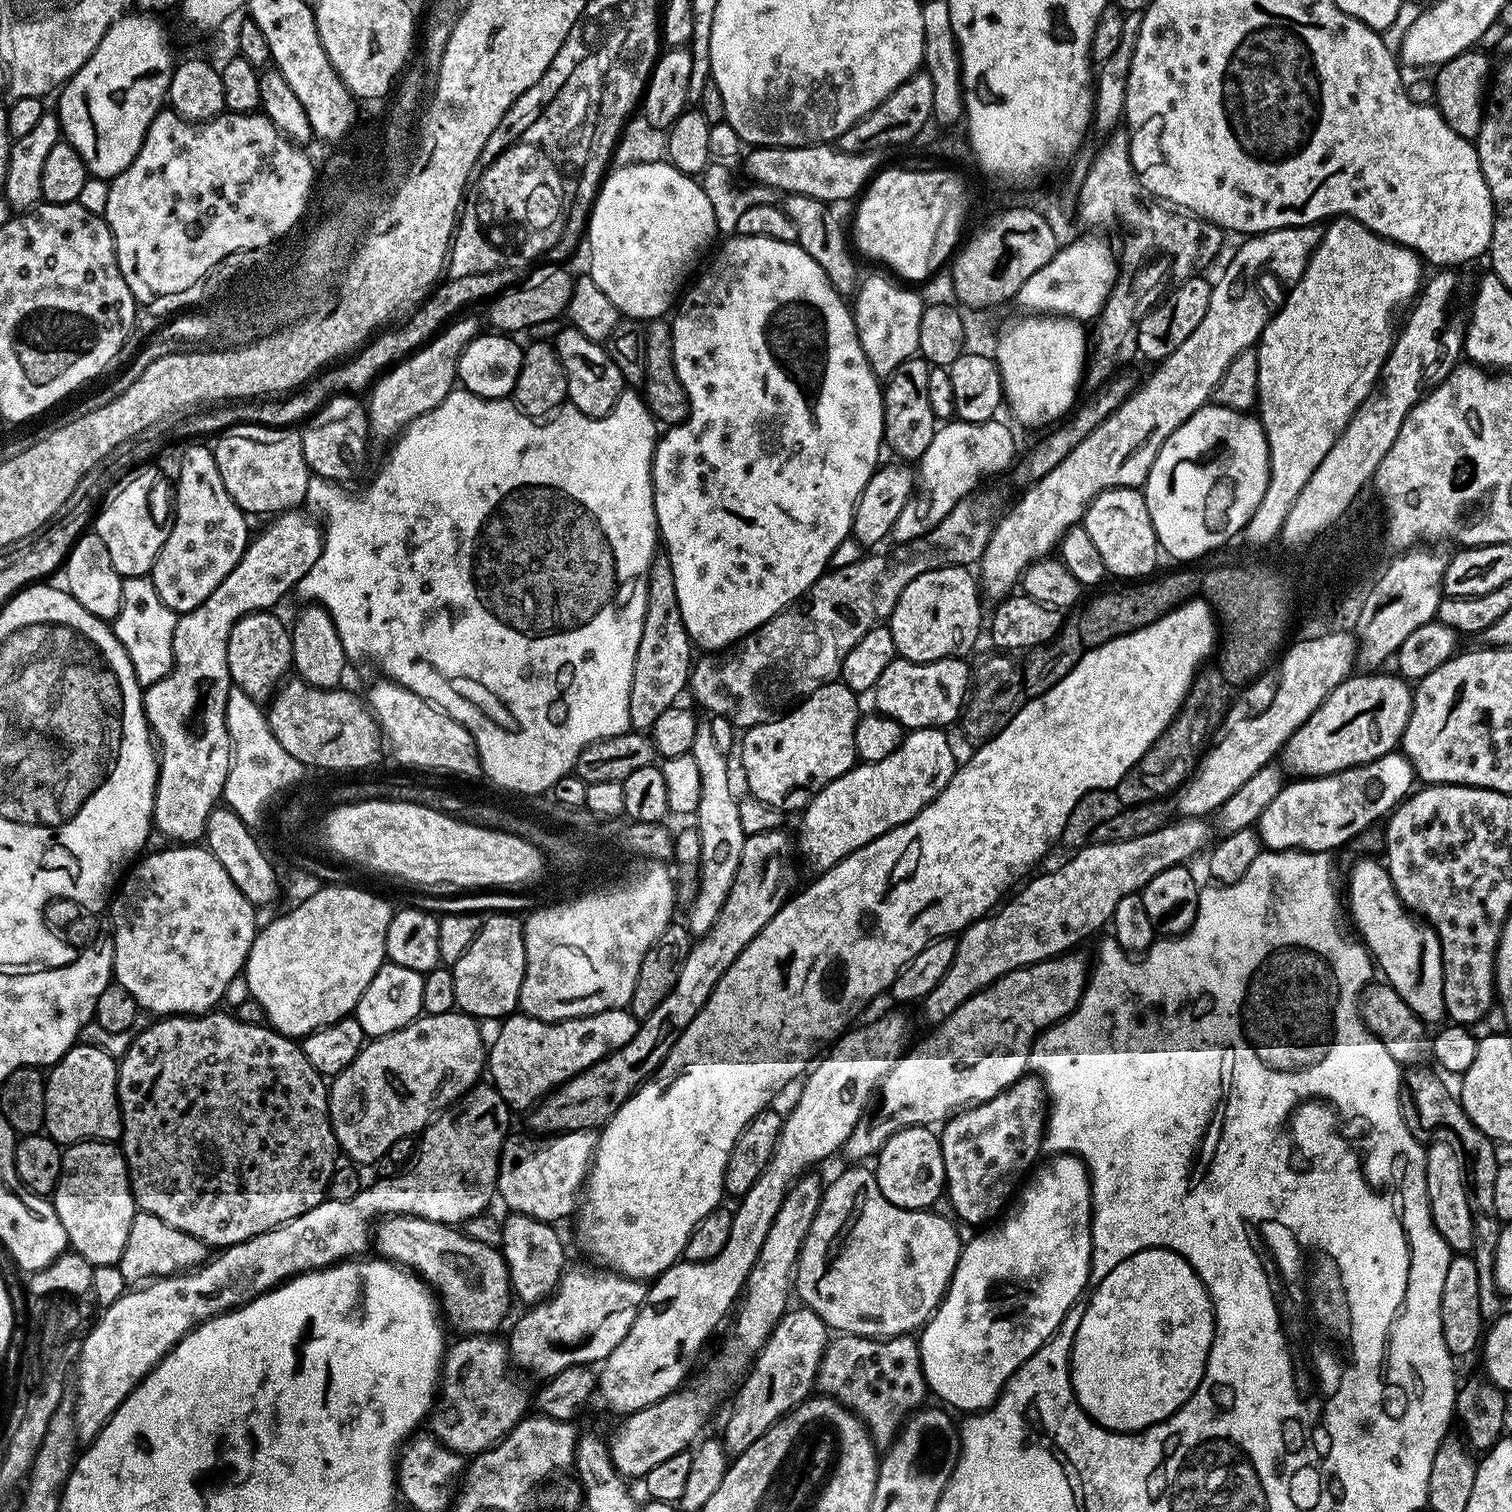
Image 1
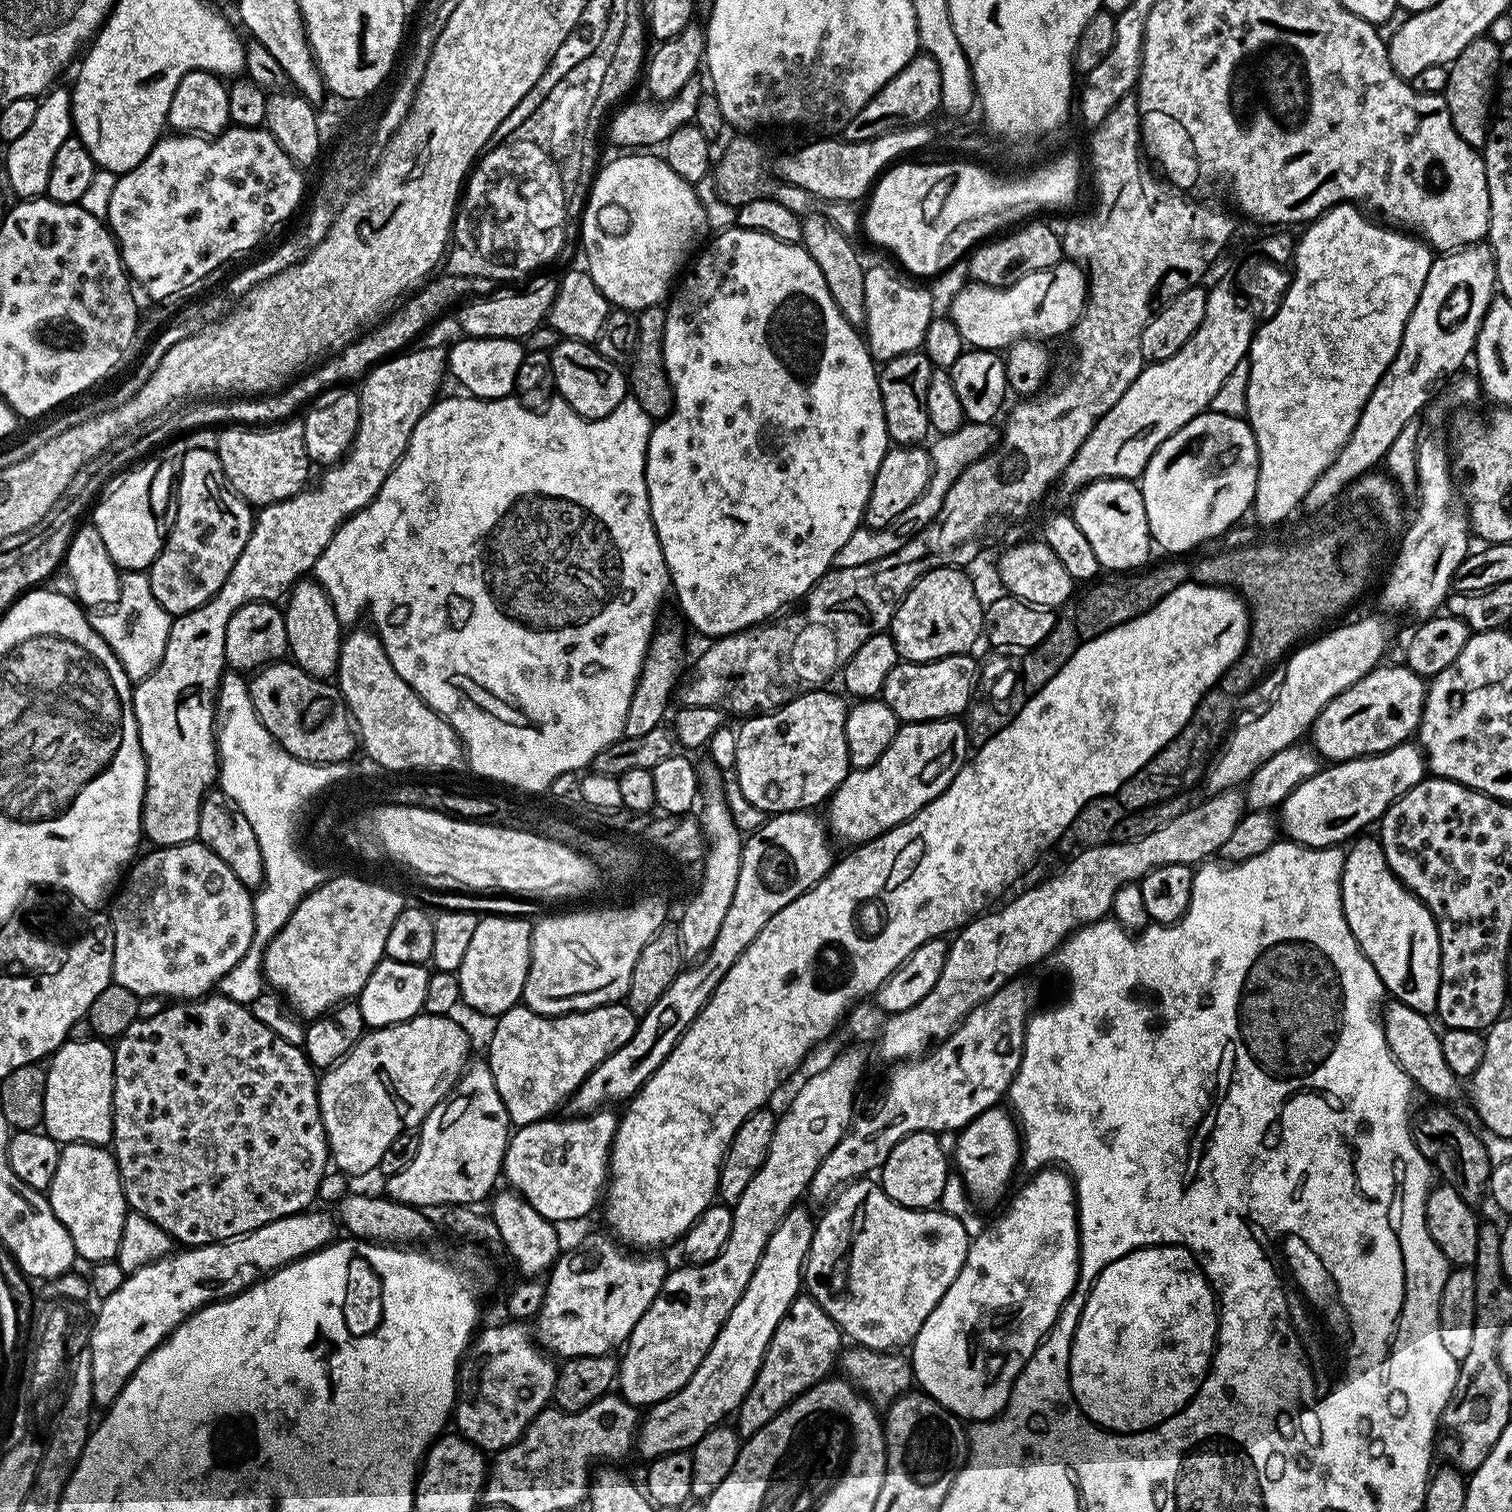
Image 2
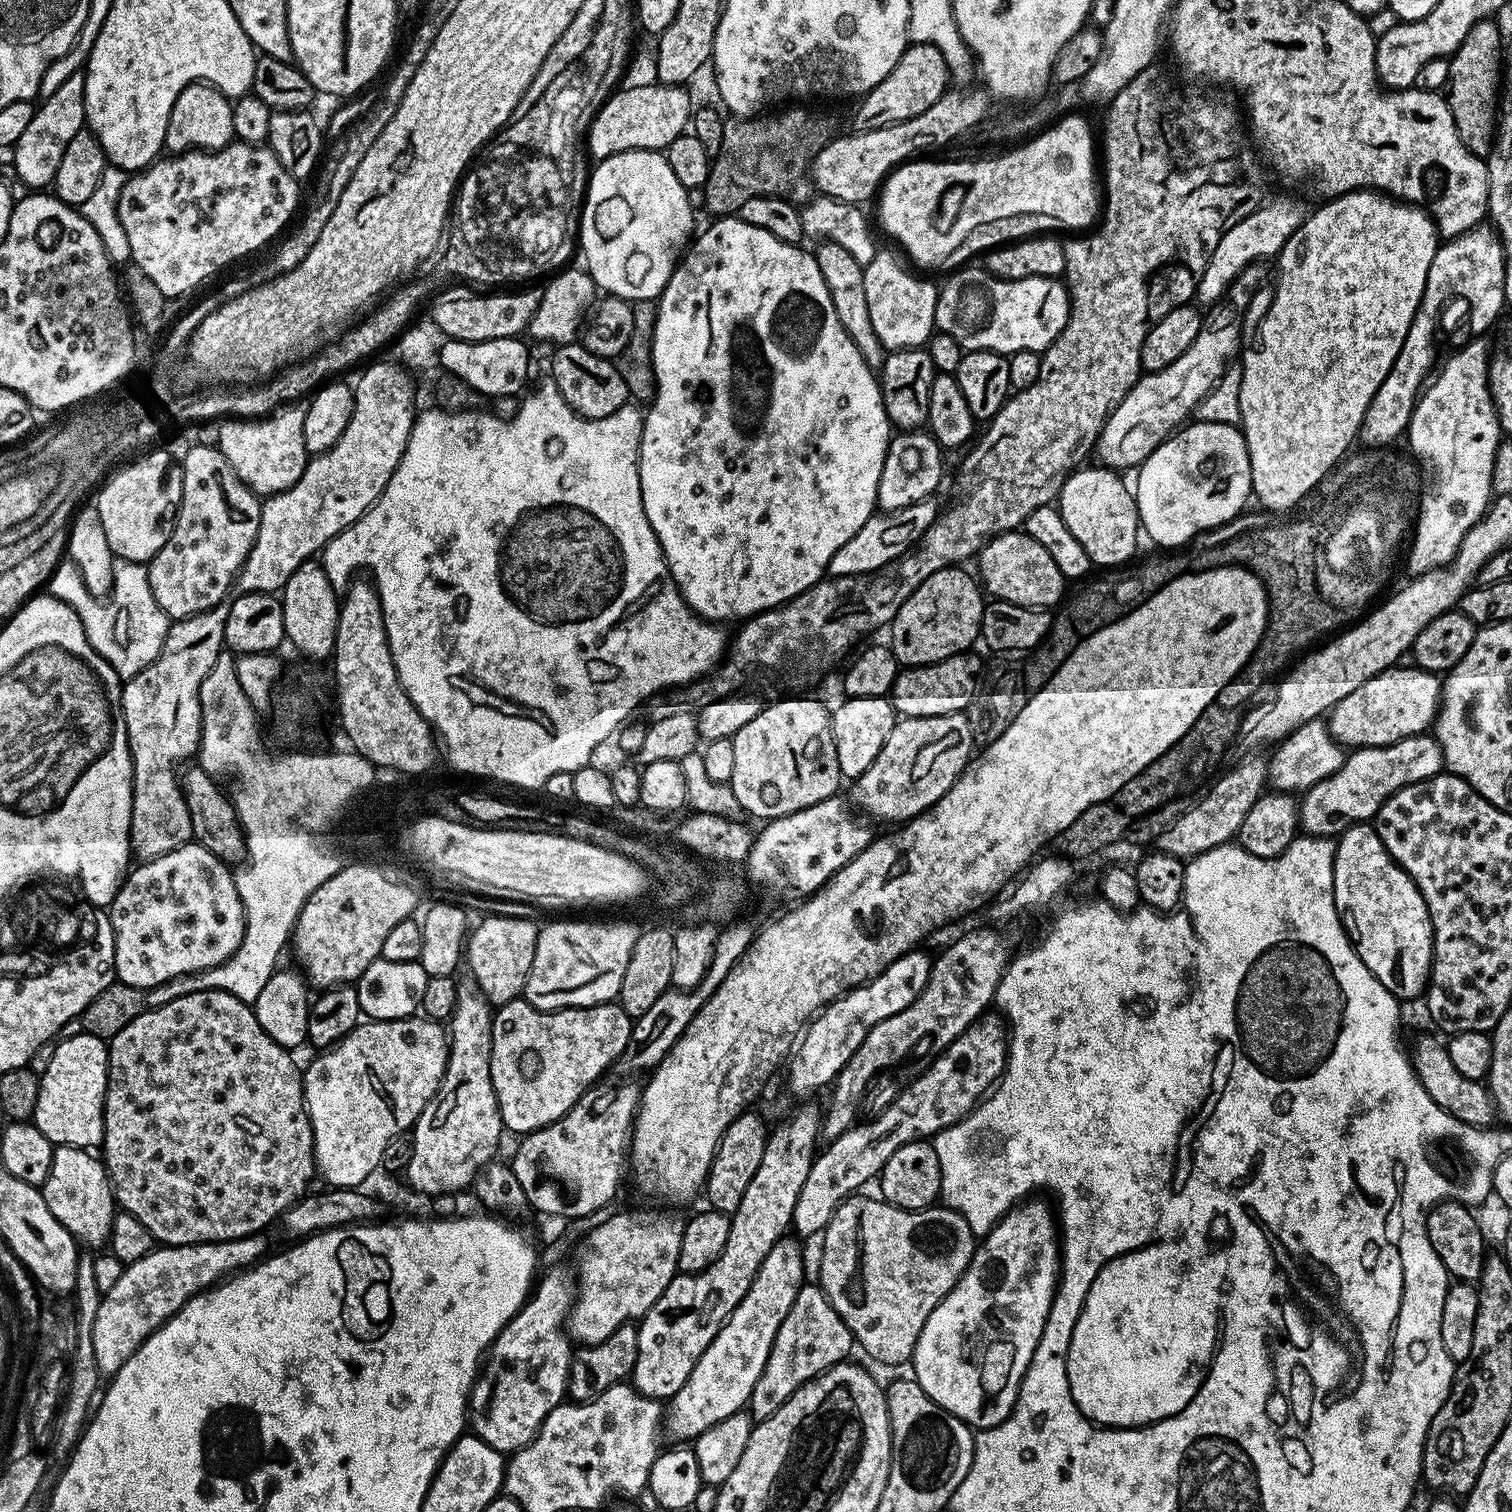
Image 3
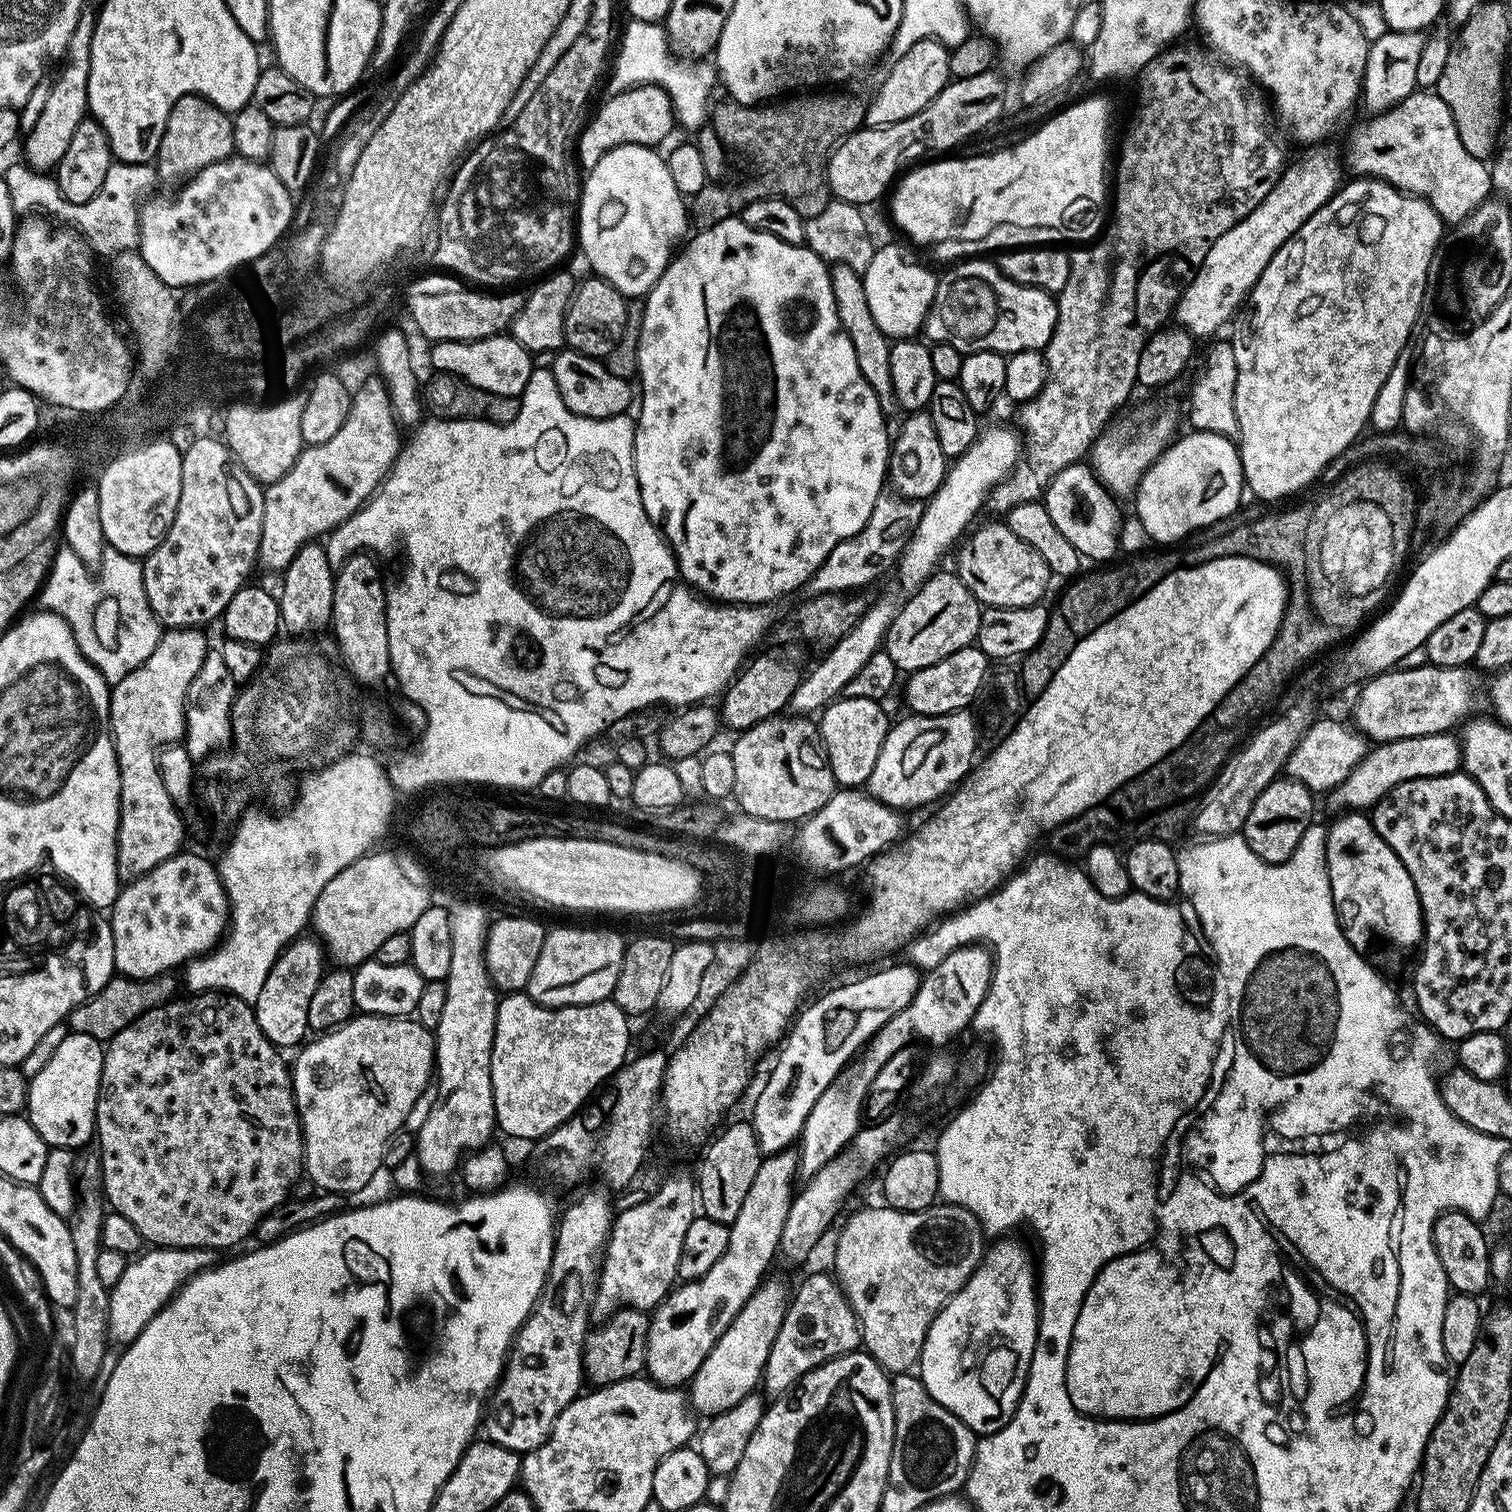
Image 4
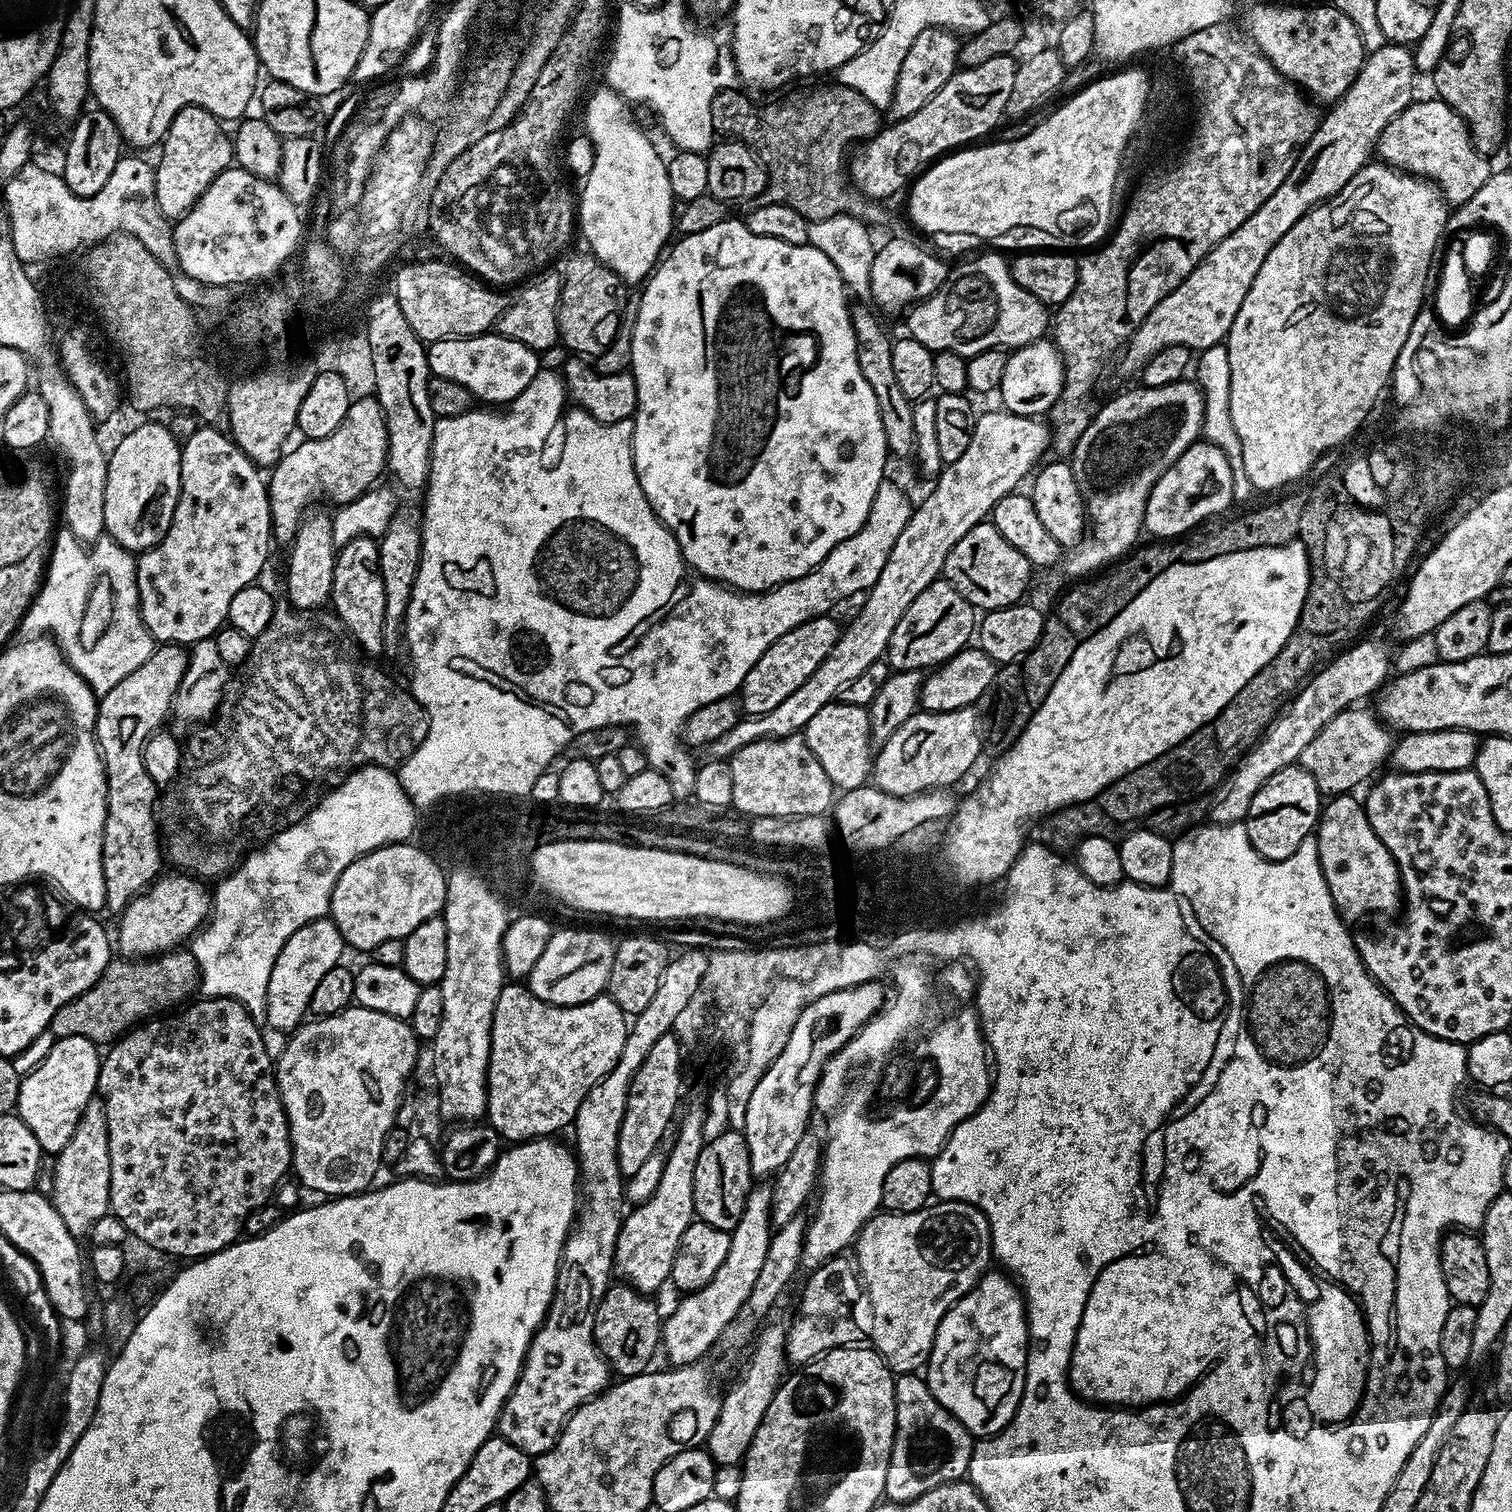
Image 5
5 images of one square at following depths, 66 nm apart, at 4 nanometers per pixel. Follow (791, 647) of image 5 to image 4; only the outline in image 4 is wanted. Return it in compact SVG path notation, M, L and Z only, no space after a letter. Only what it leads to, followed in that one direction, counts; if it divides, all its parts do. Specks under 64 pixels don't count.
M772 648L761 656L755 656L743 665L736 679L728 685L722 696L724 705L718 708L723 727L733 728L736 734L752 728L758 722L781 715L788 708L790 698L802 679L800 667L804 660L796 648Z

